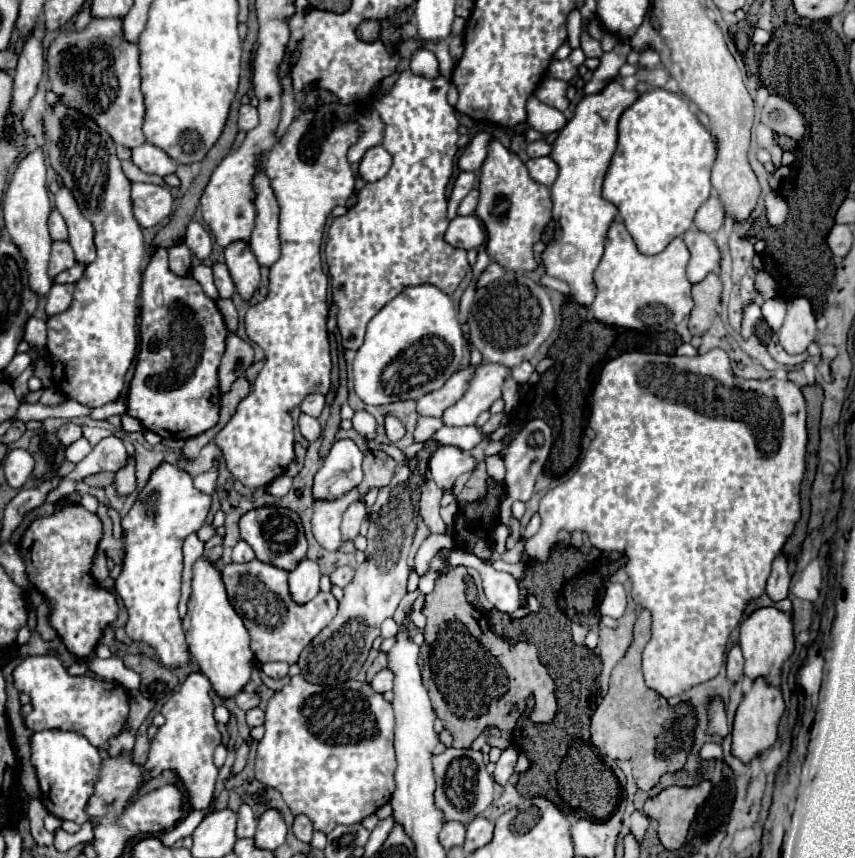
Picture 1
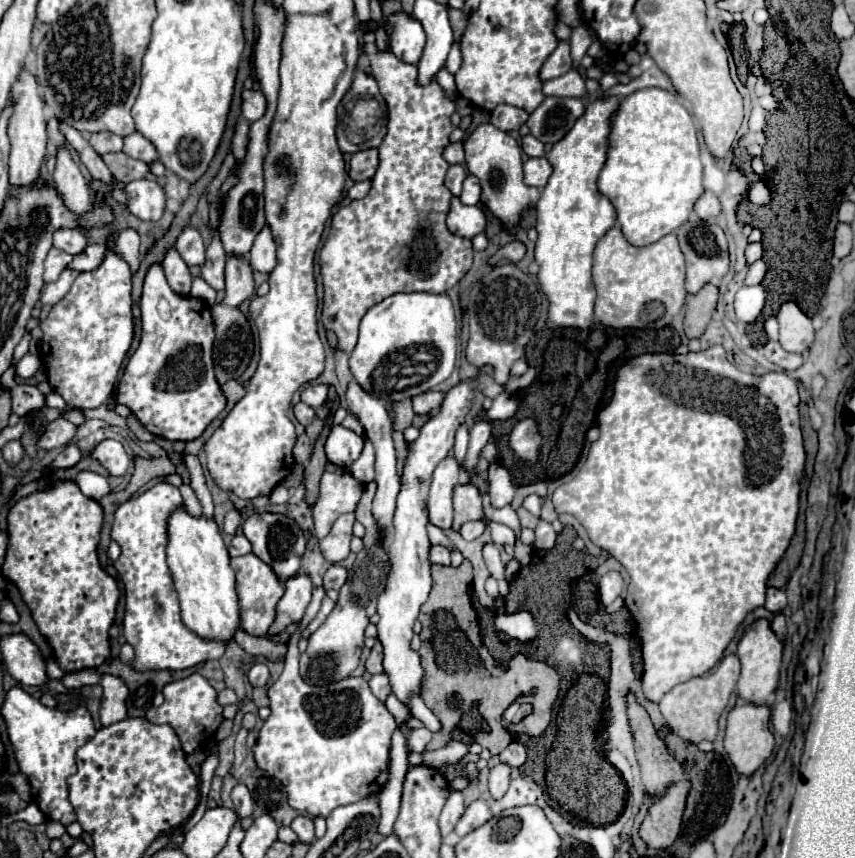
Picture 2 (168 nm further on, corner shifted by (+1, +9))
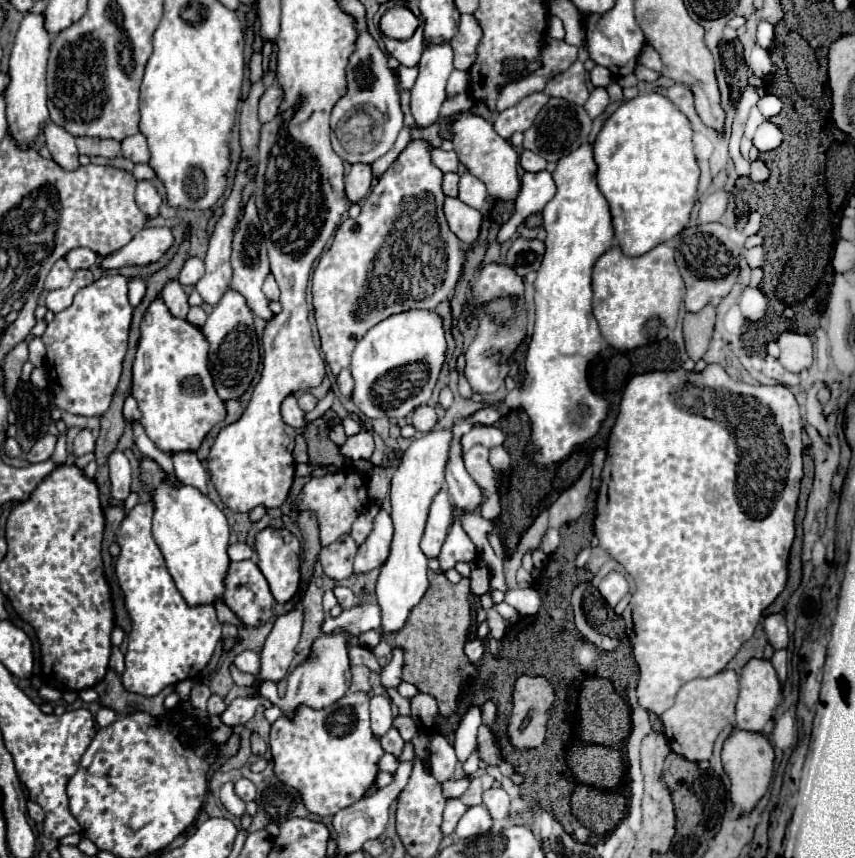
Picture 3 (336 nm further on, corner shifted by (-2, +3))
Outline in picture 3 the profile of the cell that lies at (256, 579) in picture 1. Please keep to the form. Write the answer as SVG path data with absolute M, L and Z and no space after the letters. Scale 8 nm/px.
M253 559L231 561L225 577L225 603L245 625L263 625L275 607L267 579Z

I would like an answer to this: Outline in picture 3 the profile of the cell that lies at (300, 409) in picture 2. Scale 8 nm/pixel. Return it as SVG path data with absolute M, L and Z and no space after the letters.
M287 395L287 397L283 399L281 417L283 417L283 421L285 421L289 427L295 427L295 429L303 429L303 427L305 427L305 419L303 419L305 413L299 409L295 395Z

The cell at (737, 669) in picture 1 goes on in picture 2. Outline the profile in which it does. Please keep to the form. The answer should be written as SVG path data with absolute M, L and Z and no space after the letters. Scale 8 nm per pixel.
M728 655L720 661L720 665L714 669L712 675L694 677L668 691L660 701L660 711L670 723L672 733L692 743L700 743L704 739L714 741L718 733L718 719L730 699L730 693L736 691L738 677L740 677L740 659L738 655Z

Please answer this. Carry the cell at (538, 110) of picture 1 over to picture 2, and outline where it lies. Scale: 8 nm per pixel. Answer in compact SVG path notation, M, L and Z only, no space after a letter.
M544 97L540 107L528 117L530 133L542 143L560 141L584 113L584 103L580 99L568 97Z

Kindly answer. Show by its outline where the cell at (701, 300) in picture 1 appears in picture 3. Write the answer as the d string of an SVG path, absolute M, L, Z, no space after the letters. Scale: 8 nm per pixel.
M707 305L699 313L687 313L683 319L683 337L685 337L685 349L687 355L693 361L703 359L711 335L713 335L713 323L715 323L715 307Z

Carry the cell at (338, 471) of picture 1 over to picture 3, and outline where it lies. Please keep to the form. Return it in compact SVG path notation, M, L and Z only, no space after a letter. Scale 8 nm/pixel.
M361 431L345 441L345 445L341 447L341 455L353 461L359 461L359 459L369 459L373 455L373 449L375 449L373 435L367 431Z

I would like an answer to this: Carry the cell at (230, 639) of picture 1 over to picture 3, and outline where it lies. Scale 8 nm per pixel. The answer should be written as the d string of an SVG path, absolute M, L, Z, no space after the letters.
M143 455L139 459L139 477L141 477L141 483L143 483L145 491L151 497L151 503L153 503L153 537L155 537L155 541L157 541L157 545L167 561L167 569L173 575L183 599L191 605L211 603L215 599L223 599L225 573L229 567L229 557L227 557L229 525L227 525L223 511L207 495L203 495L199 489L195 489L191 485L183 485L183 483L173 485L167 479L167 473L161 469L161 465L147 455Z

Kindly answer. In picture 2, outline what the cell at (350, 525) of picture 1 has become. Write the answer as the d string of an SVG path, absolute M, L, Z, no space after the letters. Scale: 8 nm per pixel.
M344 513L340 519L334 523L332 531L320 541L320 549L324 557L332 563L340 563L342 559L348 557L350 553L350 539L352 539L352 525L356 517L354 513Z

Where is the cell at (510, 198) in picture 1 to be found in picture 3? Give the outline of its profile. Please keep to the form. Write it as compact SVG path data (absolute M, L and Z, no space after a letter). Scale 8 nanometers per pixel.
M463 111L459 113L451 123L449 123L449 131L453 133L453 149L459 157L459 161L475 175L479 177L485 187L489 197L493 199L515 199L519 193L519 179L517 179L517 153L515 149L495 133L493 125L483 119L481 115L475 115L471 111Z

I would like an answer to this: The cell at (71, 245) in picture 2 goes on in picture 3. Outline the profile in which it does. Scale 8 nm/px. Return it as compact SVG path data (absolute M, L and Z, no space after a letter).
M79 247L79 249L73 249L65 259L73 271L79 271L79 269L91 269L97 261L97 255L91 249Z

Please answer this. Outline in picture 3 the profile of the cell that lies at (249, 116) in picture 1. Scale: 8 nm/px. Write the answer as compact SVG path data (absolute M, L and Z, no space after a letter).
M279 85L269 87L269 89L263 93L261 101L259 101L259 121L261 121L261 123L271 121L271 119L277 115L277 109L279 109L281 101L283 101L283 89L281 89Z

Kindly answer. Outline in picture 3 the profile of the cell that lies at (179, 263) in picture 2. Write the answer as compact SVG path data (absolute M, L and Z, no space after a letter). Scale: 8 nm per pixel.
M169 281L161 293L169 313L173 317L179 317L179 319L185 319L187 317L187 311L189 311L189 305L187 305L187 295L183 291L183 287L179 285L179 281Z

